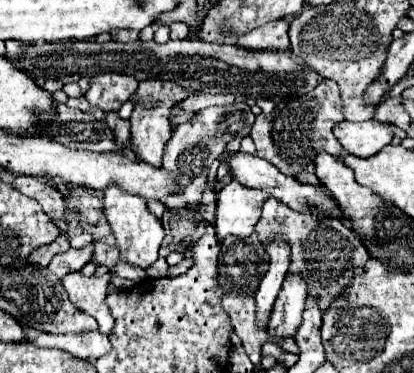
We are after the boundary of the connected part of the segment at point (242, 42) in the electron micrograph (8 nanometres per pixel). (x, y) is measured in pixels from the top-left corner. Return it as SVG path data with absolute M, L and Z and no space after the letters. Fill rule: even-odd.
M284 20L268 22L248 34L244 34L238 40L238 46L250 48L250 50L264 50L264 48L276 48L276 50L288 50L290 40L288 40L288 28L290 24Z

